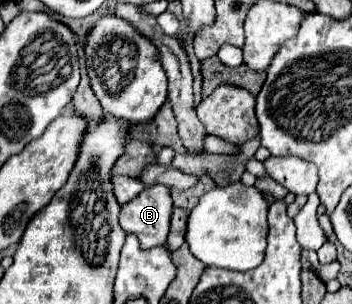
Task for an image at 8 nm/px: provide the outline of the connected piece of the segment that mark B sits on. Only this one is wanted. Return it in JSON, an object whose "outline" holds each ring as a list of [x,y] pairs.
{"outline":[[[162,185],[146,187],[132,203],[120,207],[120,227],[140,241],[140,249],[164,245],[172,215],[170,189]]]}

